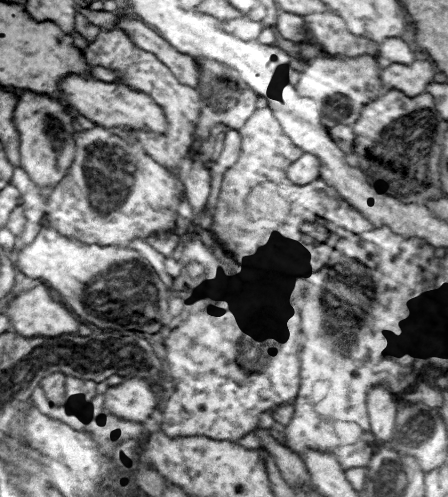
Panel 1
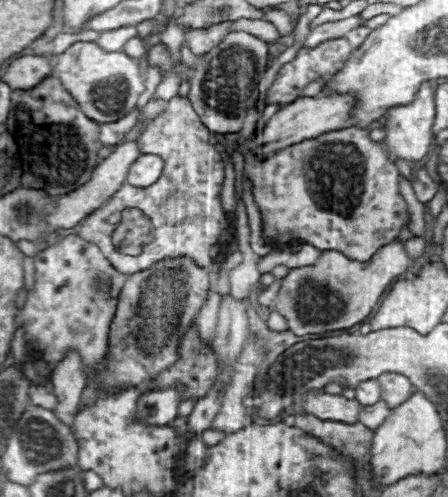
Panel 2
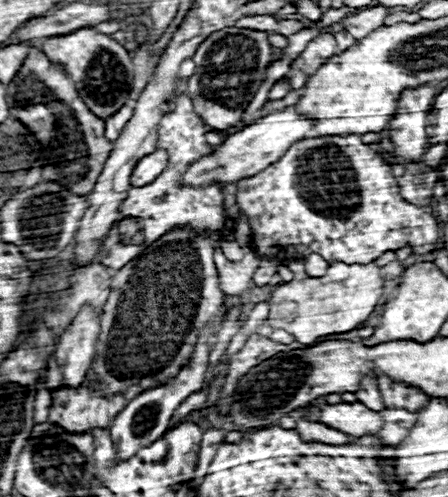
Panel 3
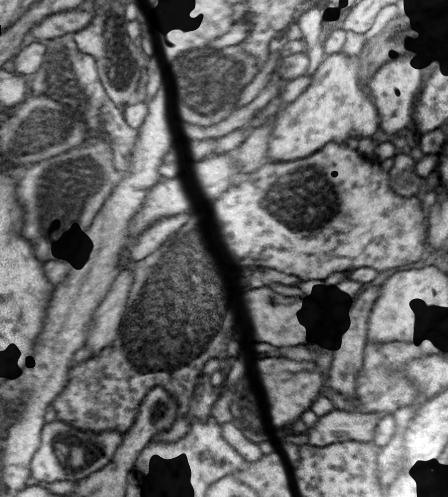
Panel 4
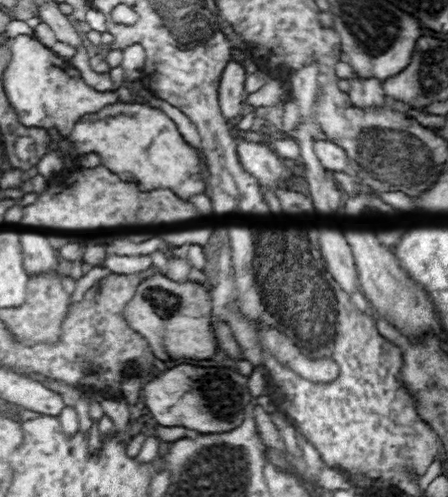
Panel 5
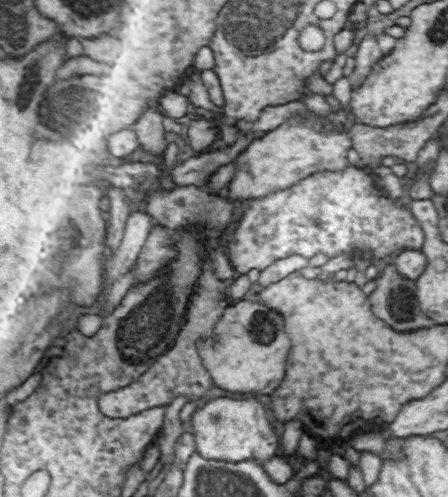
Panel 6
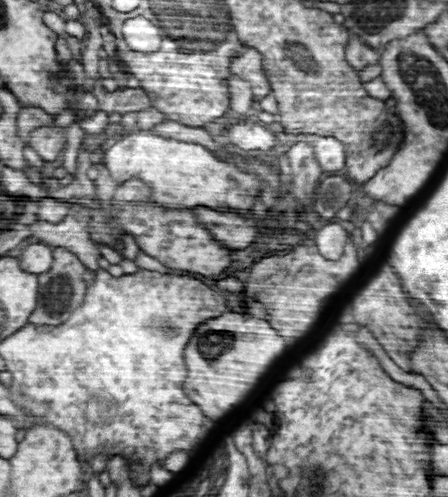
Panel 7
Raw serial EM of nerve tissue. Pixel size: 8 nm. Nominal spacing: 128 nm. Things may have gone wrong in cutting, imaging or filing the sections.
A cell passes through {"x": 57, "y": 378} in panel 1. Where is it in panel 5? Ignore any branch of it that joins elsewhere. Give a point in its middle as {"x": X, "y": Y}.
{"x": 39, "y": 323}

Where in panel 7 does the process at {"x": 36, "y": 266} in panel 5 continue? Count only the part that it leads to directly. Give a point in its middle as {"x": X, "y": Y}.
{"x": 38, "y": 259}

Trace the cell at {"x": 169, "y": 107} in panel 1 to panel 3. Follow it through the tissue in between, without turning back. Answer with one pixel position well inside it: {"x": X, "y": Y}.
{"x": 317, "y": 53}

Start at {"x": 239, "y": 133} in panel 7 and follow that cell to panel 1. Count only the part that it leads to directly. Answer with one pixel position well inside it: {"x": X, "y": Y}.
{"x": 307, "y": 169}

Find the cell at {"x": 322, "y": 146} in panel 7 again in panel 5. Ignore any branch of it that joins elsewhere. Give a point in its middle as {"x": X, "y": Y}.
{"x": 331, "y": 156}

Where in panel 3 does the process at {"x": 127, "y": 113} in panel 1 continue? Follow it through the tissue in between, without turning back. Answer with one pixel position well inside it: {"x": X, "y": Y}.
{"x": 255, "y": 147}

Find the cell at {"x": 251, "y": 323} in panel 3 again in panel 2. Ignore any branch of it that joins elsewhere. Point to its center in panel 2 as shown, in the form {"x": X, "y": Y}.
{"x": 266, "y": 298}

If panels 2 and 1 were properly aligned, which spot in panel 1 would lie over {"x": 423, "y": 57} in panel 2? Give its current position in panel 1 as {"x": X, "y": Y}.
{"x": 24, "y": 57}

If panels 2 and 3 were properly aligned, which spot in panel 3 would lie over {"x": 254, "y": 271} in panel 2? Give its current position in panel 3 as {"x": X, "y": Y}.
{"x": 257, "y": 273}

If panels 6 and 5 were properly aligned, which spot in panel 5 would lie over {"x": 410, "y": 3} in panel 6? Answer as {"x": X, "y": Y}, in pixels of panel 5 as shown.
{"x": 31, "y": 4}

